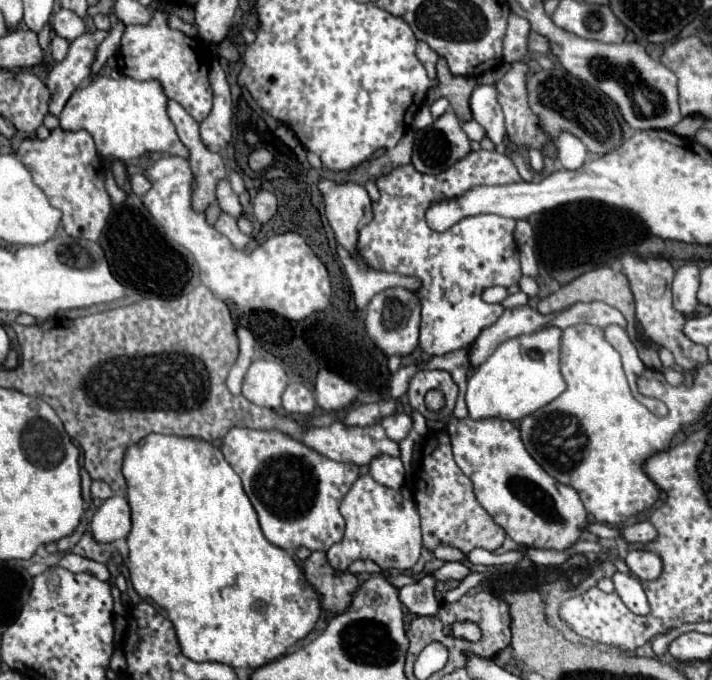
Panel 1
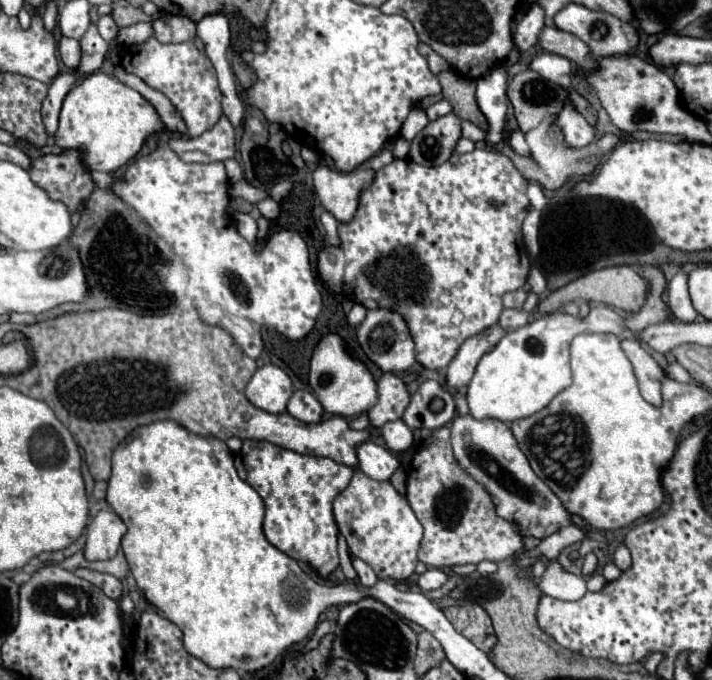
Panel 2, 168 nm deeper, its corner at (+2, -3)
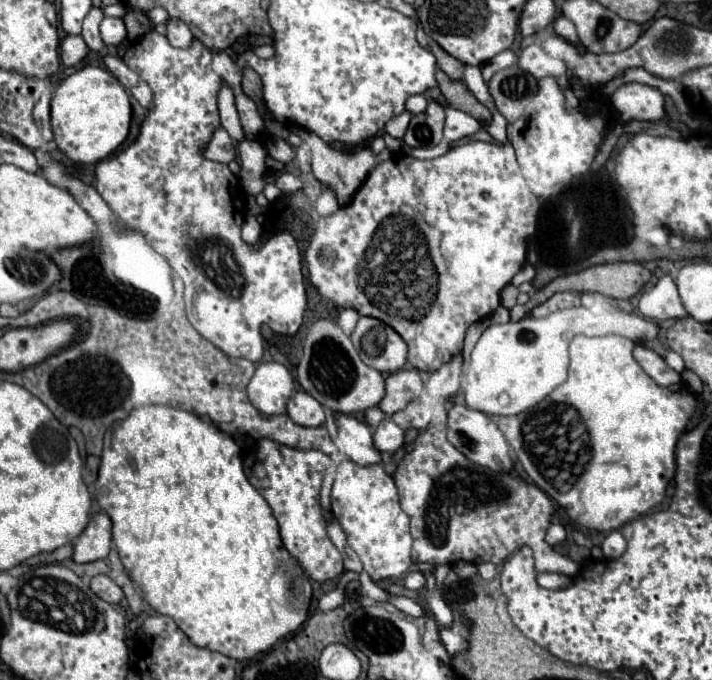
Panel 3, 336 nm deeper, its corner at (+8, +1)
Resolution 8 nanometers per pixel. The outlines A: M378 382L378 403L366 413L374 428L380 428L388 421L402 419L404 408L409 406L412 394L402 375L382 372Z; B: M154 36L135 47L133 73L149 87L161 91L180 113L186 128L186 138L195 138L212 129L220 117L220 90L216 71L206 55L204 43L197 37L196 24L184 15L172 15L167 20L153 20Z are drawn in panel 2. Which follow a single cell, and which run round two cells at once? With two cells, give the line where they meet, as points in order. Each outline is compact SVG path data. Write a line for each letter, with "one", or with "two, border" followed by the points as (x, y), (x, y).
A: one
B: two, border (153, 36), (160, 42), (166, 43), (185, 42), (196, 37)

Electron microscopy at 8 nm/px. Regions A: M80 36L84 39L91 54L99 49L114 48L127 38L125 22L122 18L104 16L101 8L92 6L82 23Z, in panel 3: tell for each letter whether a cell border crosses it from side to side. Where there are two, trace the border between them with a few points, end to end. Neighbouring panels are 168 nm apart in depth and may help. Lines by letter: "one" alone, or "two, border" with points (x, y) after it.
A: two, border (104, 16), (99, 23), (99, 33), (105, 47)

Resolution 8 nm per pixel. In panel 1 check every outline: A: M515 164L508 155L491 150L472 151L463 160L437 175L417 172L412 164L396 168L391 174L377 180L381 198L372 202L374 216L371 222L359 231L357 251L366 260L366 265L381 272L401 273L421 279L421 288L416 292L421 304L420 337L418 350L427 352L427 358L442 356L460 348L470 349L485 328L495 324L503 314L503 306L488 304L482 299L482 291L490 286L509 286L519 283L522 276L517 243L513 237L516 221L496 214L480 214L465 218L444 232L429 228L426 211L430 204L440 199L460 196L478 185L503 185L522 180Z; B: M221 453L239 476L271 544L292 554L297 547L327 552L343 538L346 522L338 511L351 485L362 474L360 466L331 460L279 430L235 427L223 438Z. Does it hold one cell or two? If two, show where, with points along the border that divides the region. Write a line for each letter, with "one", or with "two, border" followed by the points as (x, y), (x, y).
A: one
B: one

